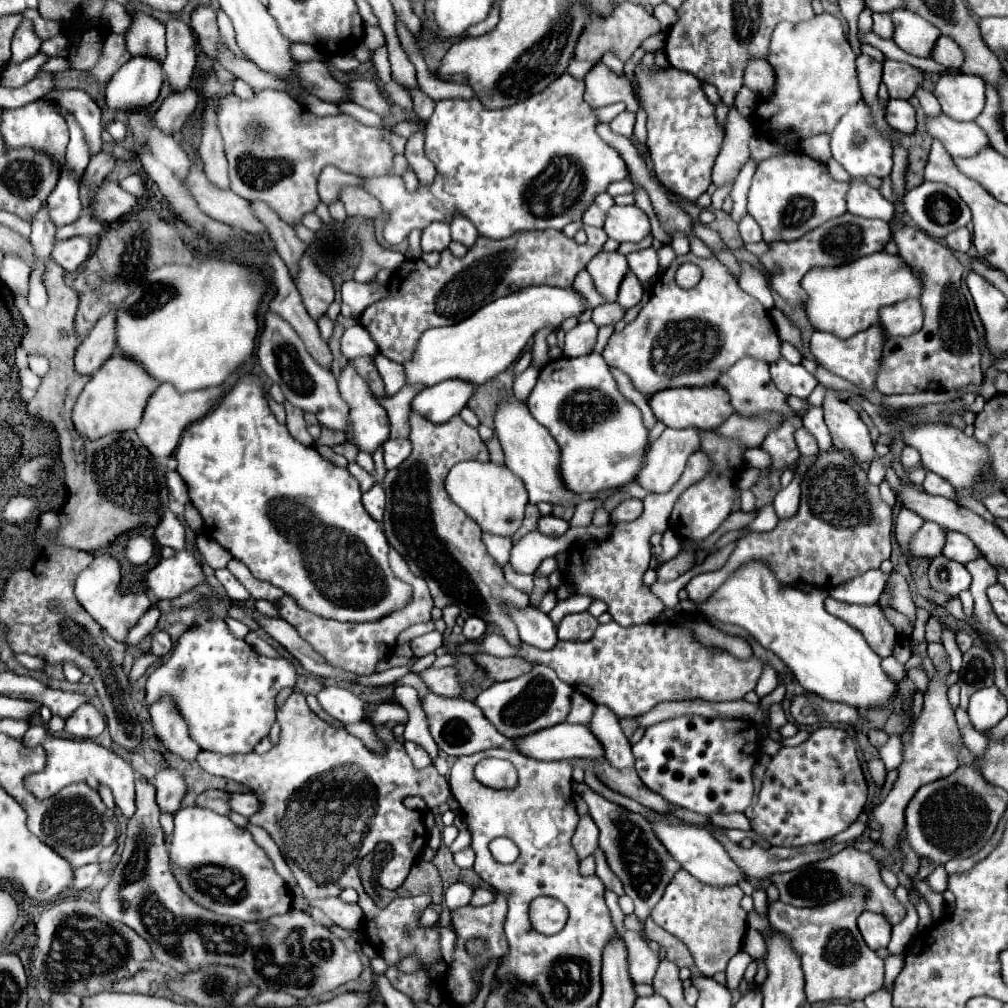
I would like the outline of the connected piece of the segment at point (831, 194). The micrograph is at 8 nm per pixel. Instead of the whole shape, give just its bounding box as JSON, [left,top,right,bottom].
[748,152,848,242]

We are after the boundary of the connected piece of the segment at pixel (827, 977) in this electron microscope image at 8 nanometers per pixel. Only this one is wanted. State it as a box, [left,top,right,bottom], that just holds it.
[770,888,884,1002]

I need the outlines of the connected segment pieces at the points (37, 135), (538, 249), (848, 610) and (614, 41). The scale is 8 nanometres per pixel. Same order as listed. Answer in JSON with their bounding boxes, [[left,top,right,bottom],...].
[[2,100,68,164],[360,226,606,364],[824,596,898,658],[574,2,662,64]]

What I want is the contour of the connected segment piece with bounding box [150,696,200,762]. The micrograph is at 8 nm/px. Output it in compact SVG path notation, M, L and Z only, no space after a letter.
M170 696L158 698L150 706L150 716L152 716L154 732L164 742L164 746L168 750L172 750L174 754L178 754L180 758L192 762L200 748L192 740L192 736L188 732L188 724L186 724L184 716L180 714L178 706L174 704L174 700Z

